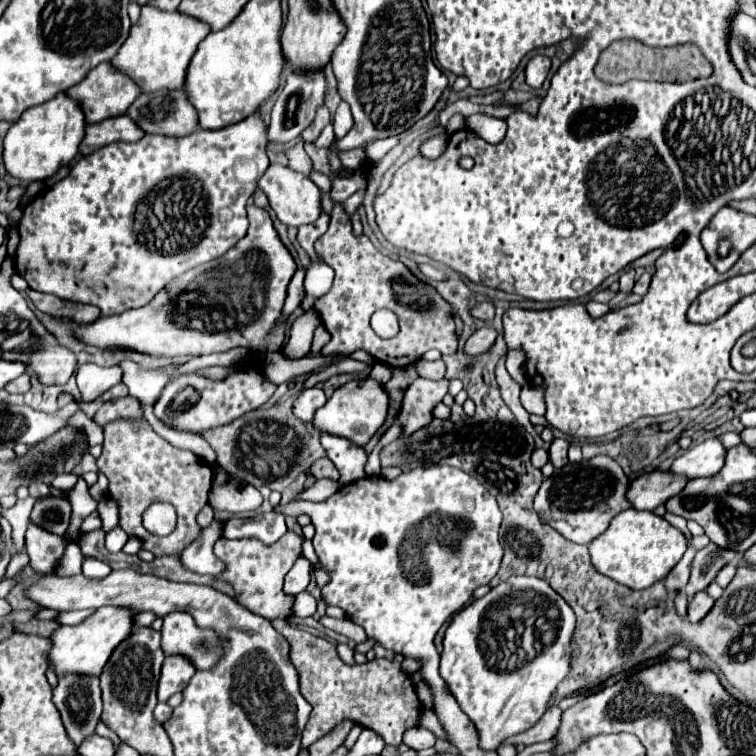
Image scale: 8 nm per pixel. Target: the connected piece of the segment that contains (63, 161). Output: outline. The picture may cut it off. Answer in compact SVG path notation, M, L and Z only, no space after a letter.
M59 93L53 101L27 109L17 123L11 125L3 139L3 161L7 173L23 181L45 181L55 175L61 165L67 165L79 153L79 143L85 137L85 113L77 99Z

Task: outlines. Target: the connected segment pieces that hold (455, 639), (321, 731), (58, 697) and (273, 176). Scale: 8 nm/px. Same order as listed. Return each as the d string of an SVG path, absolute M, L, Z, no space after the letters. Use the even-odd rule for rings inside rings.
M525 575L511 577L509 581L499 583L485 597L475 599L471 605L467 605L453 617L453 621L449 623L449 627L445 631L439 673L445 679L445 683L449 685L461 711L467 713L467 717L475 723L475 727L479 731L479 745L483 751L497 751L497 747L507 737L527 731L541 719L559 681L569 673L569 657L571 657L569 637L573 635L573 629L575 629L575 613L565 603L565 599L559 593L555 593L547 581L543 581L539 577L525 577ZM511 591L535 591L537 595L551 599L553 607L559 611L559 629L557 629L555 641L551 645L543 647L543 651L533 661L525 663L523 667L519 667L511 673L497 673L497 671L489 669L483 659L483 653L479 649L479 635L483 629L485 611L493 605L493 601L499 601L501 597L509 595Z
M287 619L271 621L271 625L289 641L289 657L299 673L301 695L311 703L313 711L303 731L301 749L307 749L315 741L319 741L325 733L331 733L335 725L349 719L365 729L381 735L385 745L401 745L403 733L411 727L419 727L421 721L421 701L415 693L413 681L403 671L401 663L375 659L363 665L347 665L339 659L335 651L335 643L315 637L307 631L295 629L287 623Z
M67 673L69 677L59 677L57 687L53 687L53 703L61 713L67 737L75 743L75 749L95 733L101 719L101 689L99 677L79 677Z
M269 165L269 169L263 173L261 181L257 183L259 189L267 195L271 209L275 211L277 219L285 223L287 227L299 227L313 223L321 215L321 191L319 187L303 173L297 173L285 165Z

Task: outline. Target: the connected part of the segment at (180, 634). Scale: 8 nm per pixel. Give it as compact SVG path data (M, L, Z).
M169 613L163 617L161 649L169 655L187 657L197 671L213 669L223 657L223 641L213 629L199 629L187 613Z

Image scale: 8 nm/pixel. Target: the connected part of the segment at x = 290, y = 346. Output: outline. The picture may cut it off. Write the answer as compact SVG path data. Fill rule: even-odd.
M311 309L307 313L303 313L293 325L291 325L291 333L287 343L283 345L281 353L287 359L301 359L307 357L311 351L311 339L313 339L313 331L319 325L319 315Z

